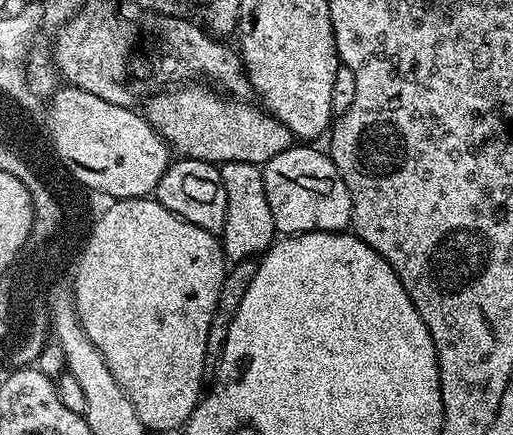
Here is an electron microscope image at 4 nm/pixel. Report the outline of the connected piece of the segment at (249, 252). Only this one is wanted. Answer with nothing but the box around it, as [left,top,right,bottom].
[220,161,278,260]

